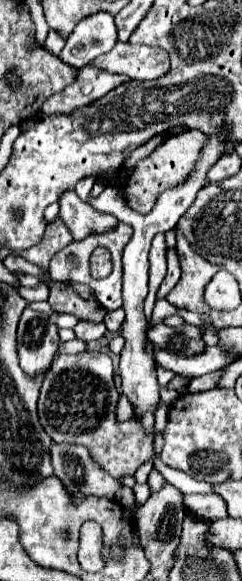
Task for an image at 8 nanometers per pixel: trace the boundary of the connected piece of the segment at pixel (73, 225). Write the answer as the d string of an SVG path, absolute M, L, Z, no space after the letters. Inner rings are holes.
M74 191L70 195L62 195L60 203L60 217L74 239L84 239L90 233L102 233L106 229L112 229L116 225L114 215L100 213L92 209L88 203L80 201Z

